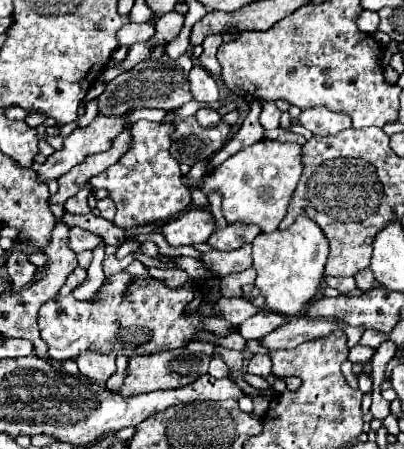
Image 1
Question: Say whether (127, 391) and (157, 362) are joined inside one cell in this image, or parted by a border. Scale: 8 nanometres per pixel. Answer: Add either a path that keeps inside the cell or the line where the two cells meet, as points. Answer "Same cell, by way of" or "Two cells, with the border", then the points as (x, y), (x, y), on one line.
Same cell, by way of (147, 382)

